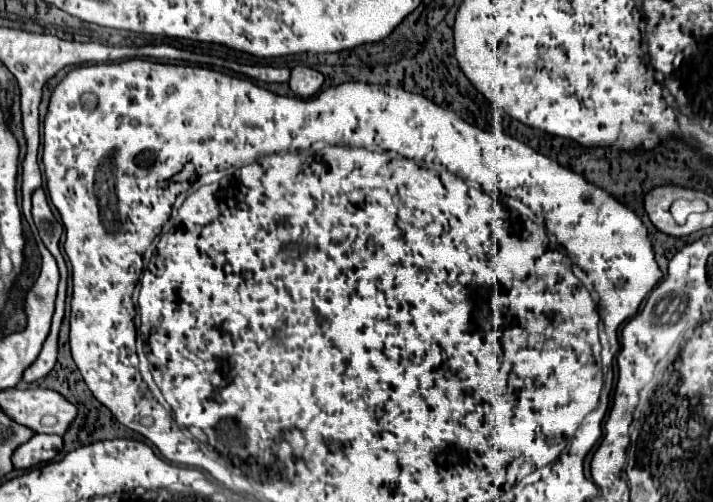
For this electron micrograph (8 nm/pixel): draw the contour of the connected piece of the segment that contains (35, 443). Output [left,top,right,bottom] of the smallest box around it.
[12,434,62,470]

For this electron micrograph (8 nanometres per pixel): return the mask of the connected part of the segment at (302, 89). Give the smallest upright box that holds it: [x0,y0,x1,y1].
[288,66,324,98]

